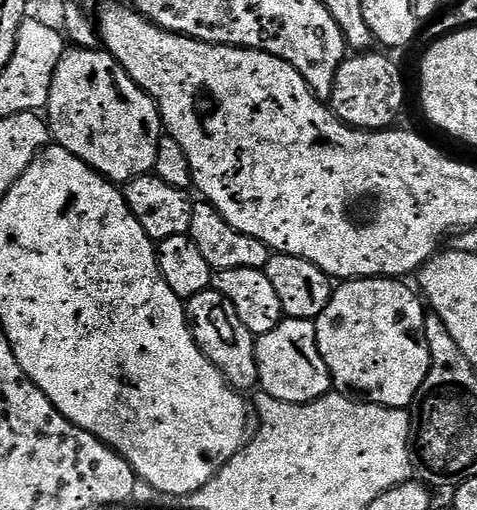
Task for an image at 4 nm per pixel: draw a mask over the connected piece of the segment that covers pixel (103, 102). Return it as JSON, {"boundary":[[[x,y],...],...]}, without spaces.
{"boundary":[[[71,46],[64,51],[53,74],[45,109],[54,143],[68,148],[108,180],[123,186],[127,181],[155,172],[159,140],[165,135],[159,106],[143,87],[123,69],[119,59],[99,46]]]}

